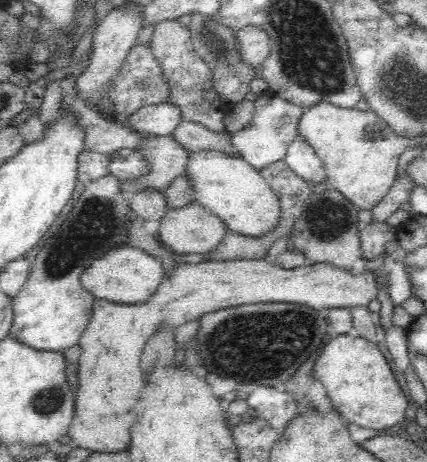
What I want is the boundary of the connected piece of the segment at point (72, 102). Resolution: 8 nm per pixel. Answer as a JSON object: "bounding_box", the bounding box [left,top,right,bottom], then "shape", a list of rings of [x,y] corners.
{"bounding_box":[59,74,142,154],"shape":[[[67,74],[64,78],[60,79],[61,94],[59,114],[71,114],[71,118],[75,120],[75,124],[83,130],[84,133],[84,151],[97,152],[98,154],[117,154],[123,148],[132,148],[136,151],[140,142],[142,142],[142,133],[138,133],[135,130],[130,130],[124,124],[121,124],[119,120],[106,120],[100,117],[98,112],[90,110],[89,106],[84,106],[77,94],[74,92],[75,76]]]}

